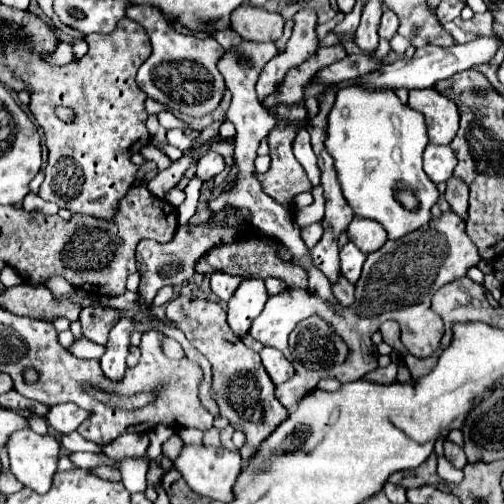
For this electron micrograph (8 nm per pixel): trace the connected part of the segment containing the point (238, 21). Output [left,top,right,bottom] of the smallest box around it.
[231,5,283,41]

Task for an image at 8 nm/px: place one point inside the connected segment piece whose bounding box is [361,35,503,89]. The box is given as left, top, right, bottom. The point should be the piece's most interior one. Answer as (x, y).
(430, 64)

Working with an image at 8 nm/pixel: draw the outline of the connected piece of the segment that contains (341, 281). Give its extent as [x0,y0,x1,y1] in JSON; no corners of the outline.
[331,275,355,305]

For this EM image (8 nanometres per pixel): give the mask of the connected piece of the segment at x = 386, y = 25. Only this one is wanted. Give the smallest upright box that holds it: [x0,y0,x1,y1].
[379,11,399,39]

